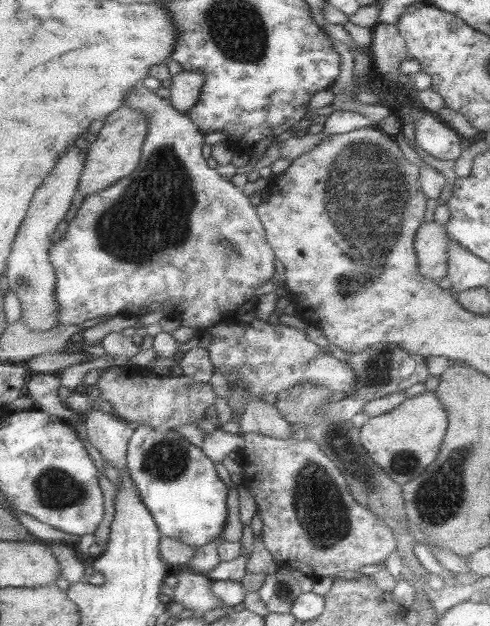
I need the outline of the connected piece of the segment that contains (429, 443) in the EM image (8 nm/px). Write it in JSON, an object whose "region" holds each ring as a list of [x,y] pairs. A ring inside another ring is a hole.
{"region":[[[425,390],[417,396],[405,398],[387,413],[369,417],[358,429],[358,440],[366,454],[395,483],[401,485],[417,477],[435,459],[446,425],[445,409],[434,392]]]}

